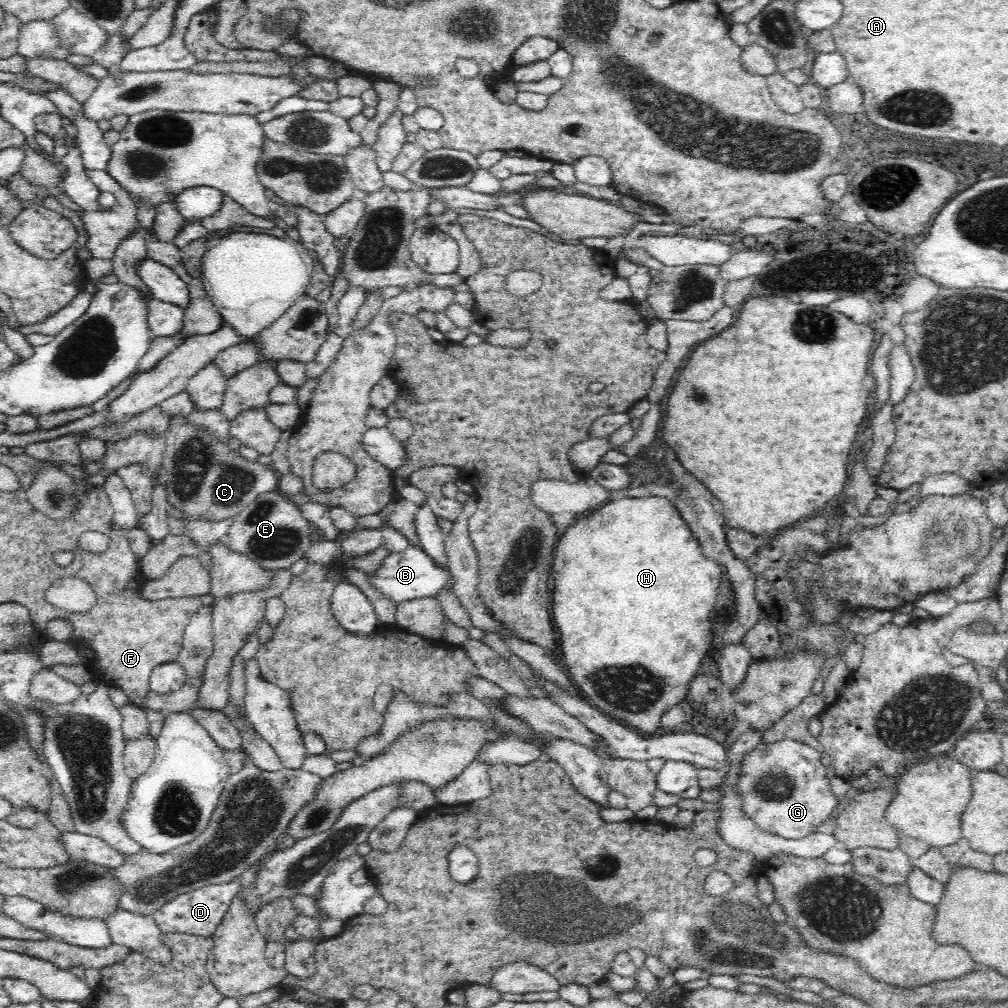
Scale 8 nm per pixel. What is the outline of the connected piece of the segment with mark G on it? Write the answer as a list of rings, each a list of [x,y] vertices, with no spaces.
[[[788,738],[774,744],[761,743],[746,754],[736,790],[743,799],[746,815],[756,821],[760,830],[787,839],[804,838],[816,833],[820,824],[841,808],[843,803],[834,796],[821,754]]]

